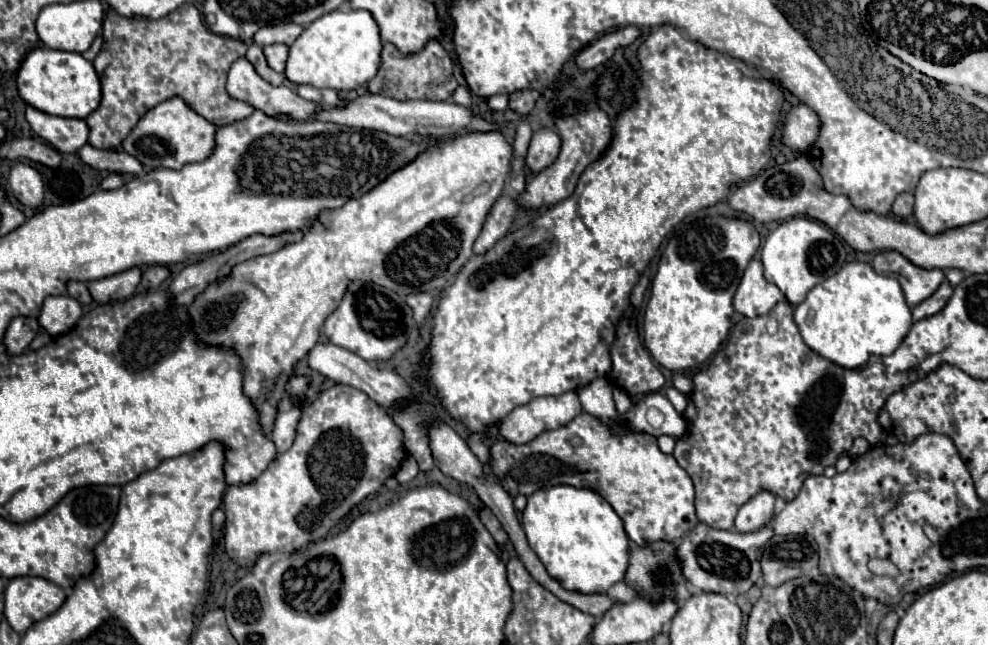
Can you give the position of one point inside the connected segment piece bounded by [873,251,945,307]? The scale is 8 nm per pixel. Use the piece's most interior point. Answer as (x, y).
(917, 284)

